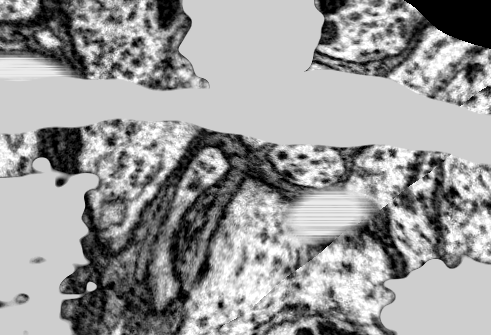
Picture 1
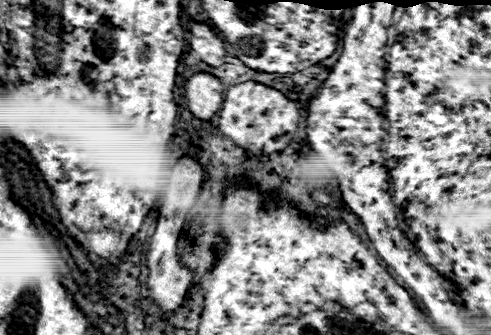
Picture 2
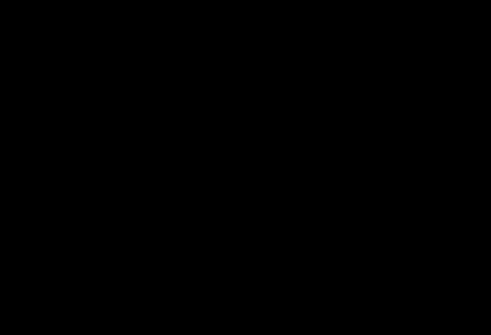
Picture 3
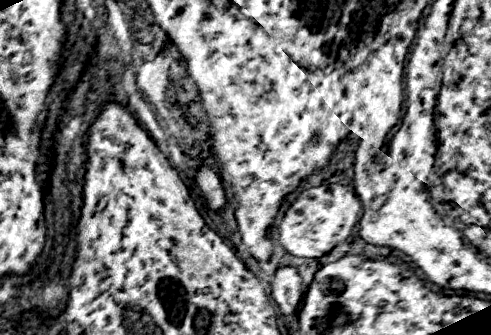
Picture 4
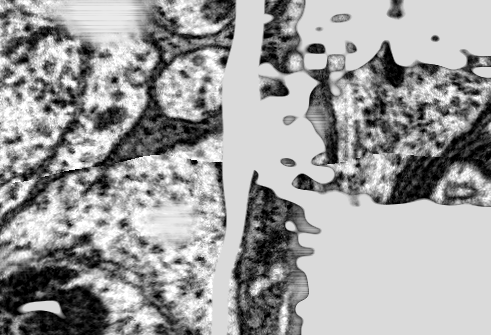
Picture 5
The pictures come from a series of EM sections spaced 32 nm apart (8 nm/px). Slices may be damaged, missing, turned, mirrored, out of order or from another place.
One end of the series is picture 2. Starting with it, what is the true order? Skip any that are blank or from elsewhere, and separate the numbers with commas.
2, 1, 5, 4

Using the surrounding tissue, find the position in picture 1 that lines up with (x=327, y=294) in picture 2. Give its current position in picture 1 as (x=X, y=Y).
(x=335, y=306)

